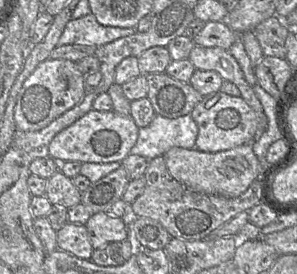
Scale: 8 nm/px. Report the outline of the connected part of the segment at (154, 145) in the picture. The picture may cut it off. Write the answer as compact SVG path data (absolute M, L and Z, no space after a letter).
M156 114L151 123L139 128L138 138L130 154L147 160L163 156L172 147L197 149L198 127L191 114L167 118Z

